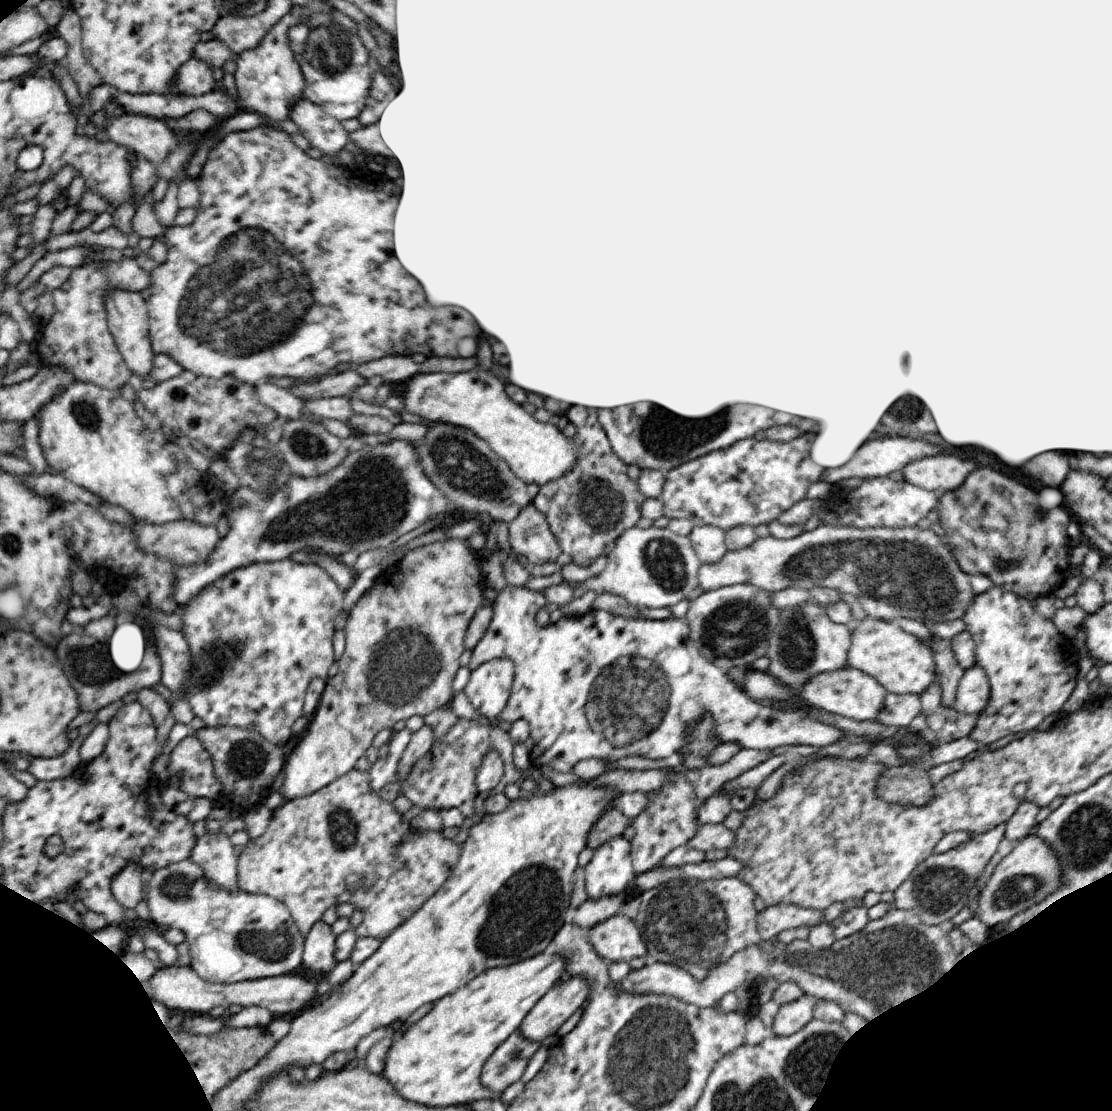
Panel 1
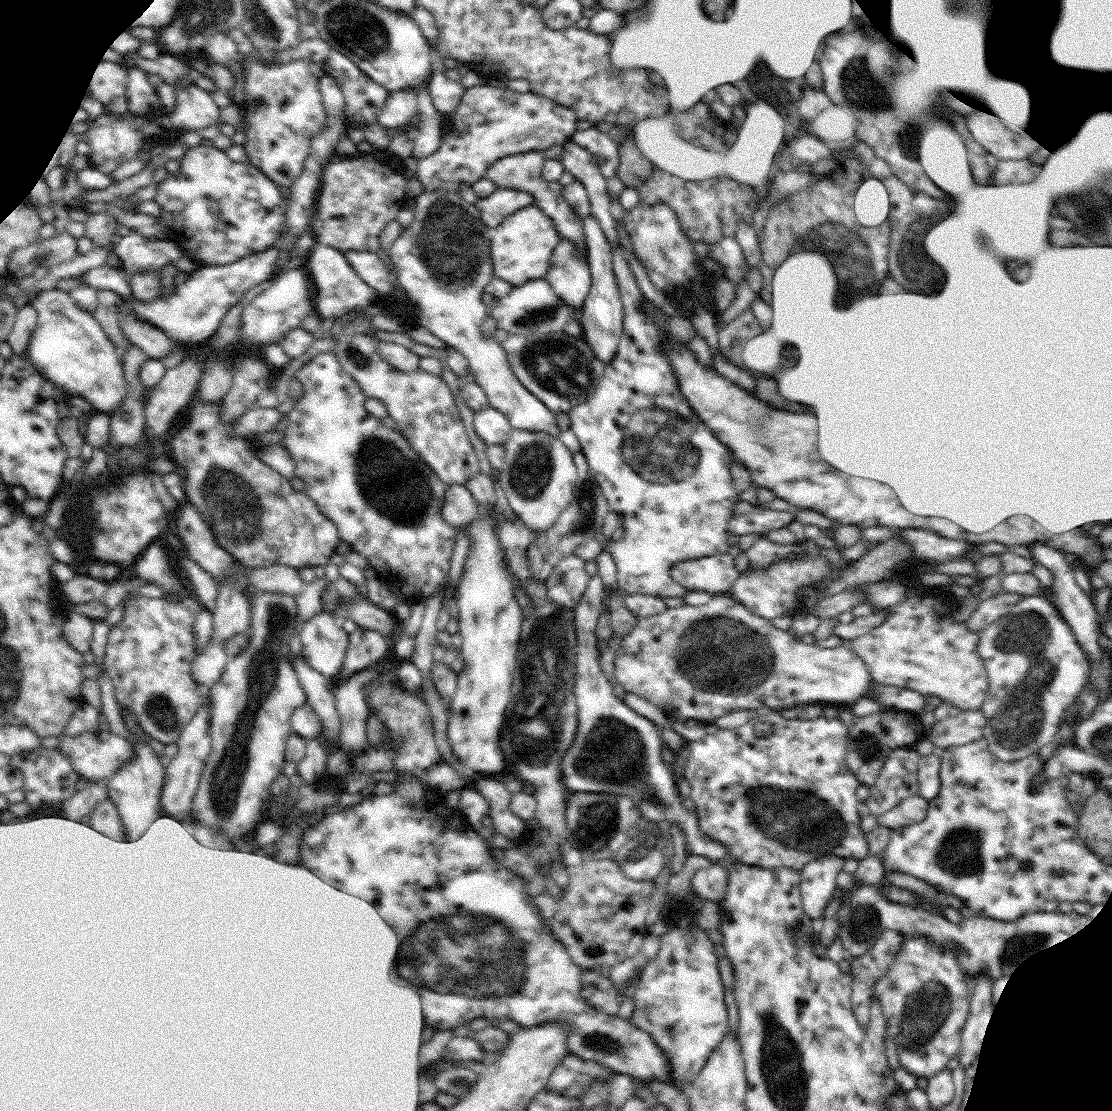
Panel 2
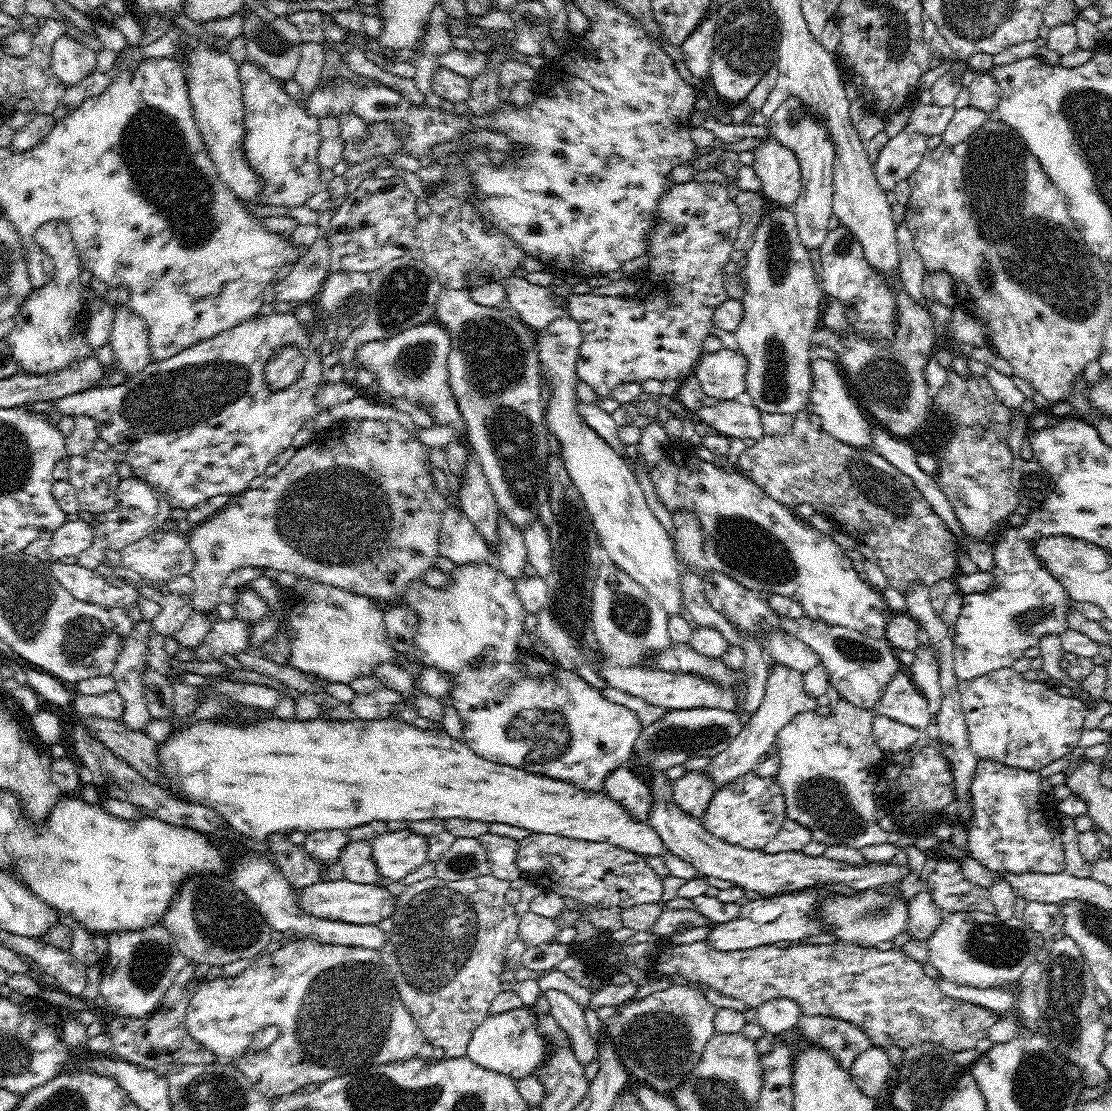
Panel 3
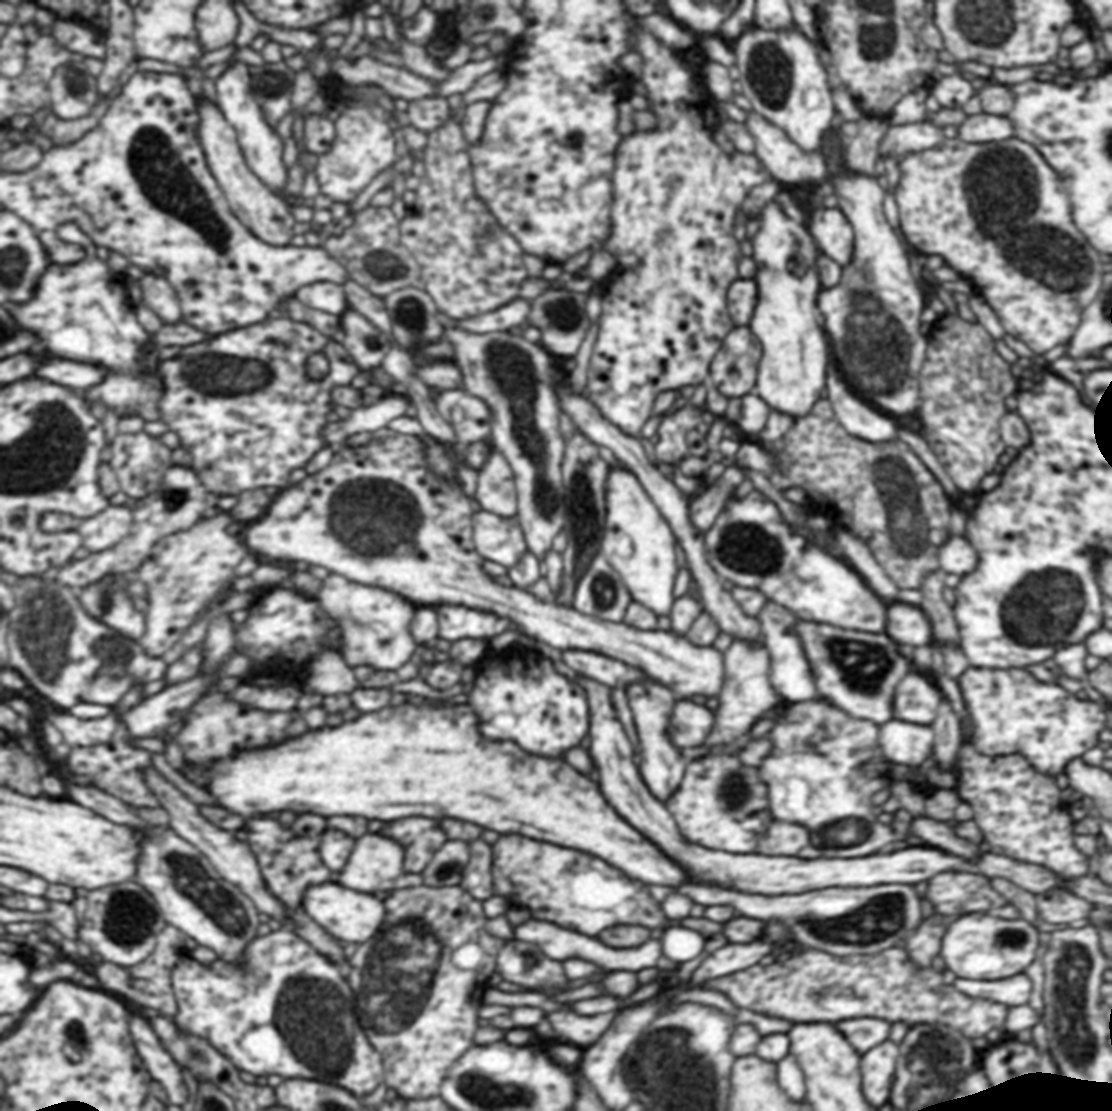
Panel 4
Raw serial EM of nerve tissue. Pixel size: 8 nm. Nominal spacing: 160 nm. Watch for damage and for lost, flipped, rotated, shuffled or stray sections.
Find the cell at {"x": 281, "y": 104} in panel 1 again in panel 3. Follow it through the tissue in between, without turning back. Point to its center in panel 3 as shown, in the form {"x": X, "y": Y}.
{"x": 677, "y": 13}

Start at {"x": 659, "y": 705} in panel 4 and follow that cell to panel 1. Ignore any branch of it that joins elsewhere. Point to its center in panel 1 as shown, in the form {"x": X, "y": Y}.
{"x": 849, "y": 692}

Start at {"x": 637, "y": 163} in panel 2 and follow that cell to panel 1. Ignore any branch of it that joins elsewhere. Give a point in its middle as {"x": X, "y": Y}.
{"x": 911, "y": 786}

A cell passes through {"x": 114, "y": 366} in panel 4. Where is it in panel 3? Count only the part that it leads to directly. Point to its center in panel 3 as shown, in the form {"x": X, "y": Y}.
{"x": 47, "y": 333}

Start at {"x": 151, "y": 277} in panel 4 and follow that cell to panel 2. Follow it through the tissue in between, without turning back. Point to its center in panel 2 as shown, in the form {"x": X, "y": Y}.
{"x": 817, "y": 884}

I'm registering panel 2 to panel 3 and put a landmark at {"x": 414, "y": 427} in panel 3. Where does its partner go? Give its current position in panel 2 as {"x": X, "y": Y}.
{"x": 626, "y": 700}

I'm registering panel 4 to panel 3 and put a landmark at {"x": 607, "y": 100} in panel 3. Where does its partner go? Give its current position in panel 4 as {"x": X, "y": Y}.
{"x": 557, "y": 72}

